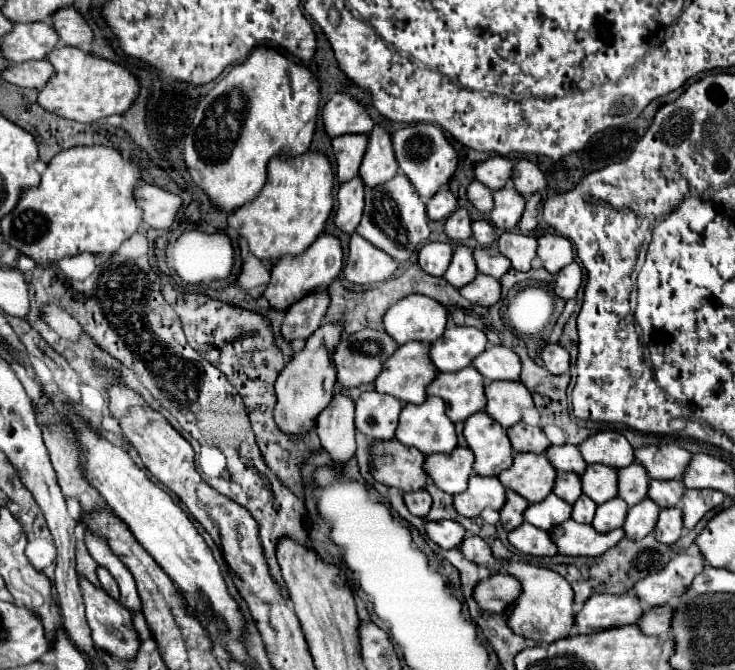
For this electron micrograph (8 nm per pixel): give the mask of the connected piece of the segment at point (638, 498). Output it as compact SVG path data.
M630 464L626 470L618 470L618 496L624 498L630 506L642 502L648 496L650 478L642 464Z

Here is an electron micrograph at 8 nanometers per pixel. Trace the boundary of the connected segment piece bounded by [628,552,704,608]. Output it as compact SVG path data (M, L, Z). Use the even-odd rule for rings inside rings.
M682 552L682 554L676 554L666 568L642 578L628 592L638 596L640 602L648 608L662 606L662 604L668 604L672 598L680 596L686 590L686 586L690 586L694 576L702 572L702 568L704 568L704 562L700 554L694 556L688 552Z

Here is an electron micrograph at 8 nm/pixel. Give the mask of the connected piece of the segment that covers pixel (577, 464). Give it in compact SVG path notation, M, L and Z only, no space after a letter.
M572 444L550 446L546 450L546 456L554 464L556 470L566 470L566 472L576 472L576 474L586 472L586 462L584 462L578 446L572 446Z

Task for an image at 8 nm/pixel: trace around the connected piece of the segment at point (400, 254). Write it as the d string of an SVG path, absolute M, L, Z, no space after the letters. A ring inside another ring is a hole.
M396 174L392 180L366 190L364 216L356 232L360 232L362 238L372 242L380 250L386 250L398 262L406 262L416 252L416 246L428 238L430 228L426 206L412 182L404 174Z

